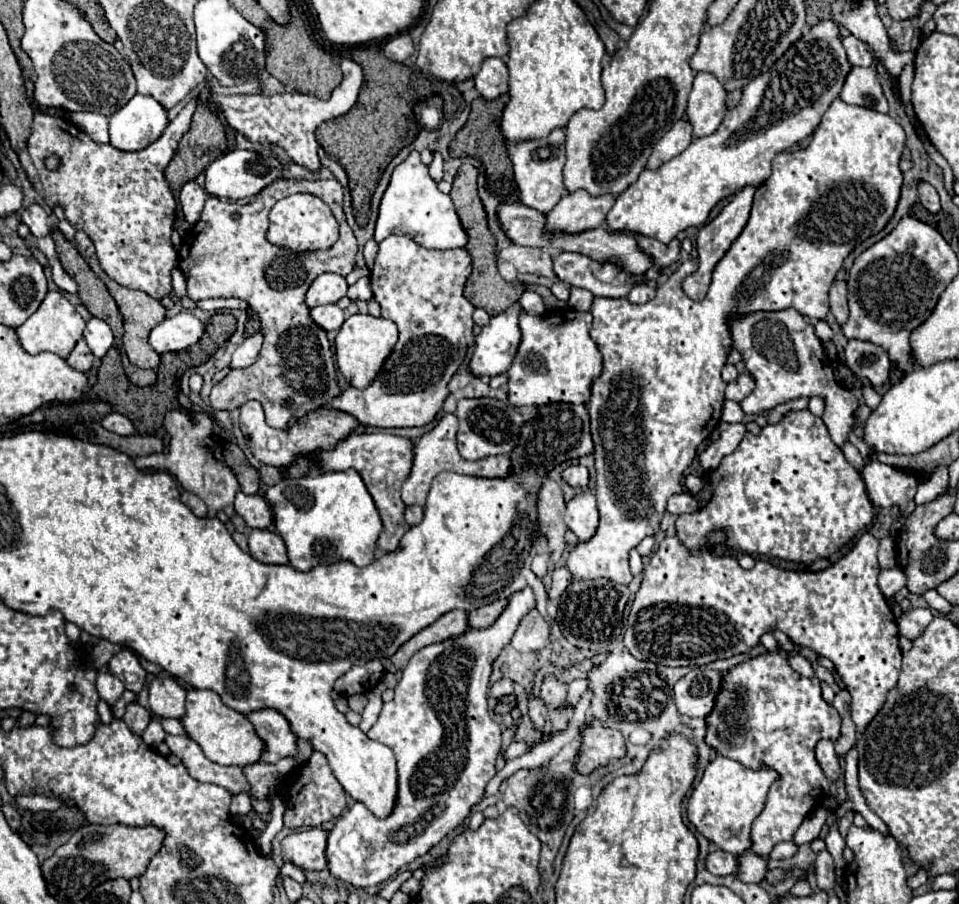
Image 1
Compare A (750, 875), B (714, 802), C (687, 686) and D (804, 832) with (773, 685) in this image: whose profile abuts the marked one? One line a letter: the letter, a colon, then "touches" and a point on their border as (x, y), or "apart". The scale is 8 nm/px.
A: touches (757, 853)
B: touches (768, 790)
C: touches (715, 697)
D: touches (804, 820)

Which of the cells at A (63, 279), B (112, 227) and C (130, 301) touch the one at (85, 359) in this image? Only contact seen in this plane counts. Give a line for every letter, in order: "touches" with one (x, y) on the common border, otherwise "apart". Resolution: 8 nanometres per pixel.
A: apart
B: apart
C: apart

